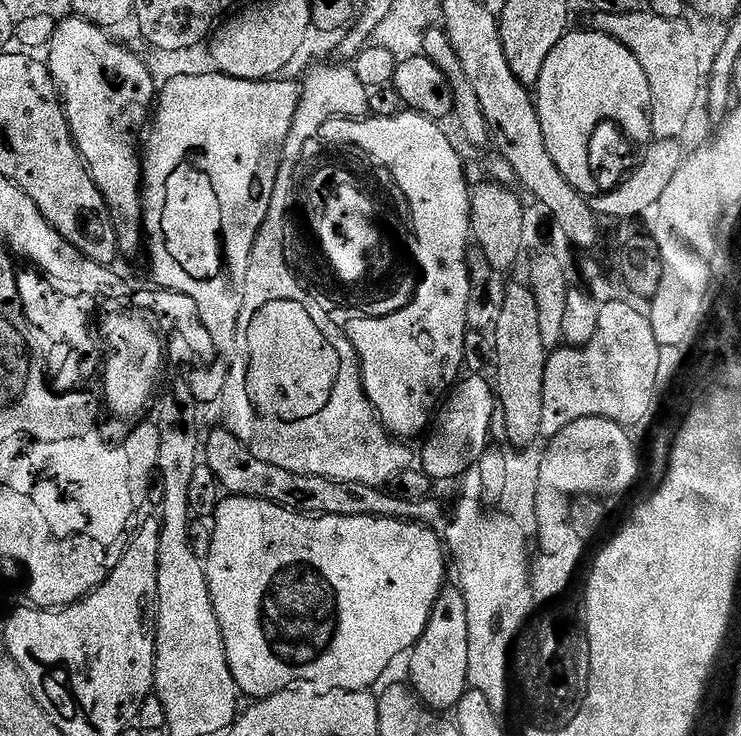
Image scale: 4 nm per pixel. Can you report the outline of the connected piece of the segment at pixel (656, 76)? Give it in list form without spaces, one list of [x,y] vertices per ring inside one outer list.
[[[647,10],[635,12],[623,12],[622,14],[610,14],[609,12],[593,11],[591,31],[601,32],[604,36],[614,38],[642,65],[646,70],[646,82],[650,82],[650,94],[652,95],[652,111],[650,113],[650,129],[656,140],[674,140],[683,137],[684,127],[696,108],[696,103],[702,100],[702,68],[700,72],[700,44],[692,33],[687,19],[671,20],[670,18],[658,18],[658,14]]]

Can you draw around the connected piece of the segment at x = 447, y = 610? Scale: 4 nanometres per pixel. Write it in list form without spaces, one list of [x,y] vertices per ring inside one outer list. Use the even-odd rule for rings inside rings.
[[[445,586],[440,589],[438,598],[430,610],[430,618],[426,622],[426,630],[418,638],[418,642],[410,650],[408,660],[408,676],[410,687],[427,707],[437,713],[444,714],[444,711],[455,709],[456,704],[462,698],[462,694],[467,692],[470,685],[468,683],[468,663],[470,662],[470,626],[466,618],[466,602],[464,594],[456,586]]]

